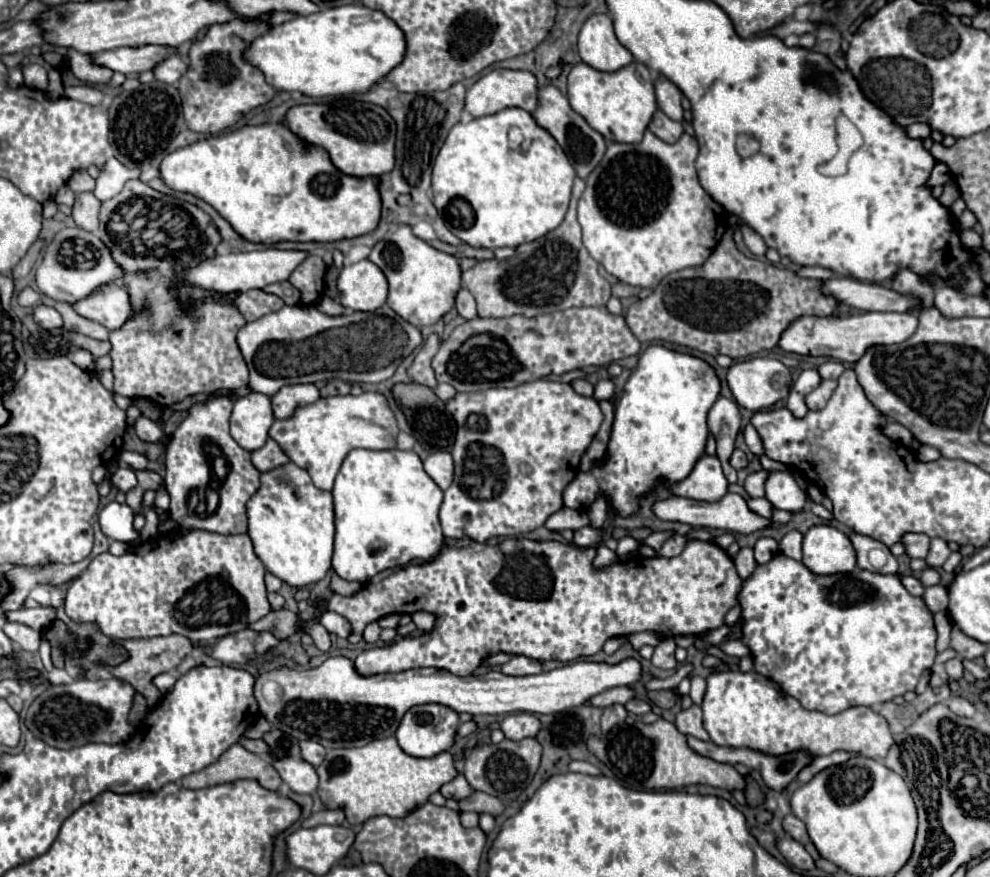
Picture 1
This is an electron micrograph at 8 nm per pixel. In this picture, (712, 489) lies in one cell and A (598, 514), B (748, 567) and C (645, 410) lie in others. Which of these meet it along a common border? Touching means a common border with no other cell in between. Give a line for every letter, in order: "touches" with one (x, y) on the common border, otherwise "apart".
A: apart
B: apart
C: touches (682, 478)

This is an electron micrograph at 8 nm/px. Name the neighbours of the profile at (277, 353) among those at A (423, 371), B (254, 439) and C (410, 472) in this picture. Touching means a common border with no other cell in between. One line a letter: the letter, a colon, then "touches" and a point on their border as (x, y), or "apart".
A: touches (421, 343)
B: touches (261, 392)
C: apart

